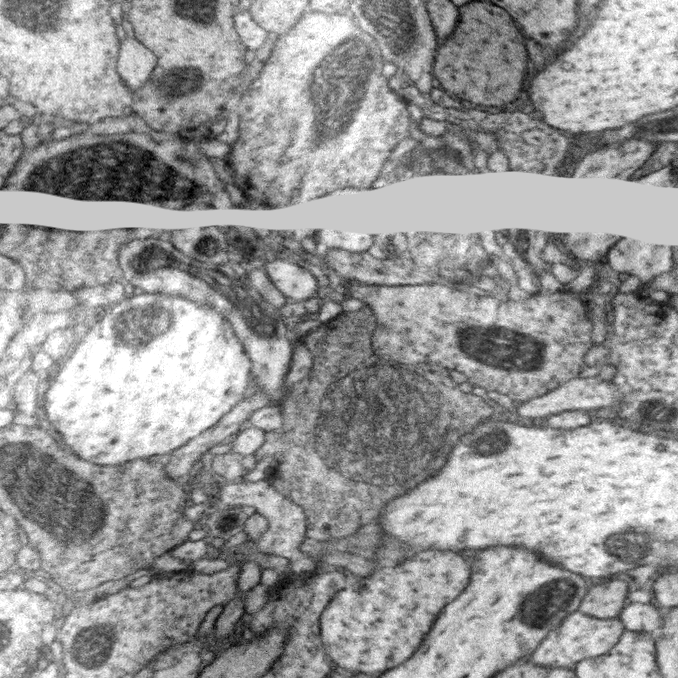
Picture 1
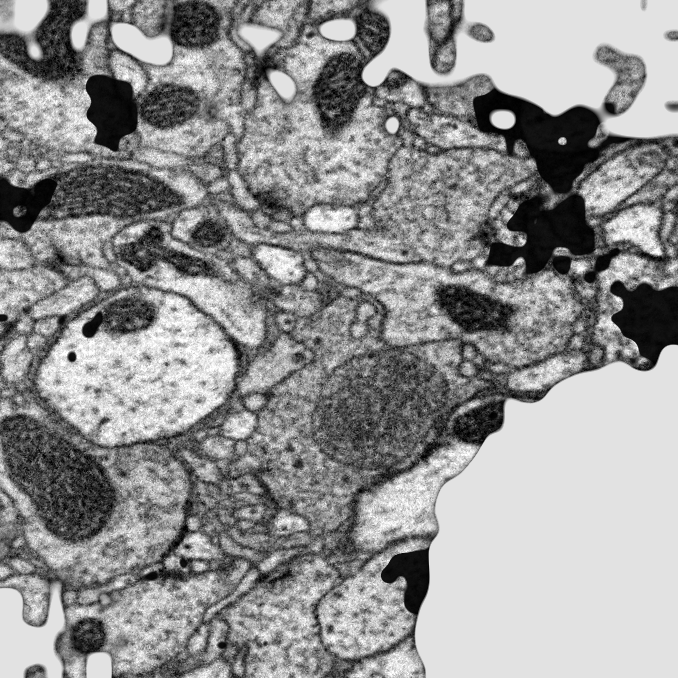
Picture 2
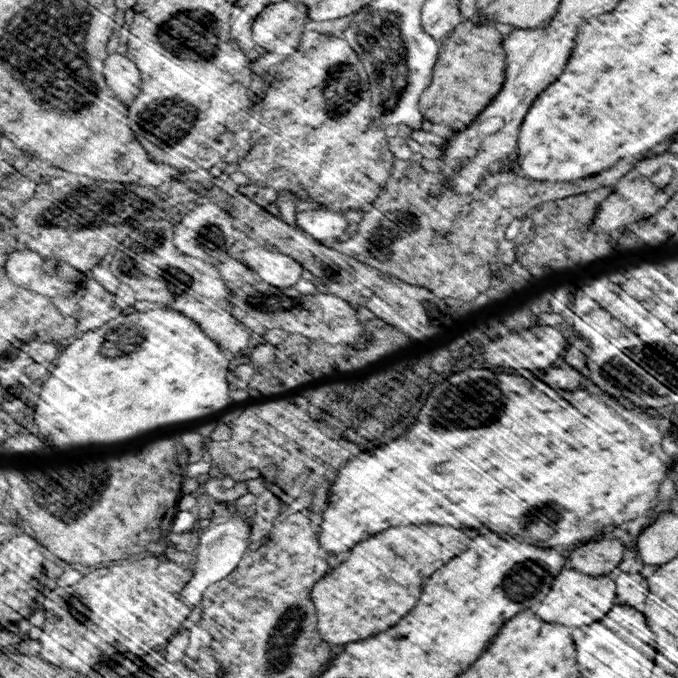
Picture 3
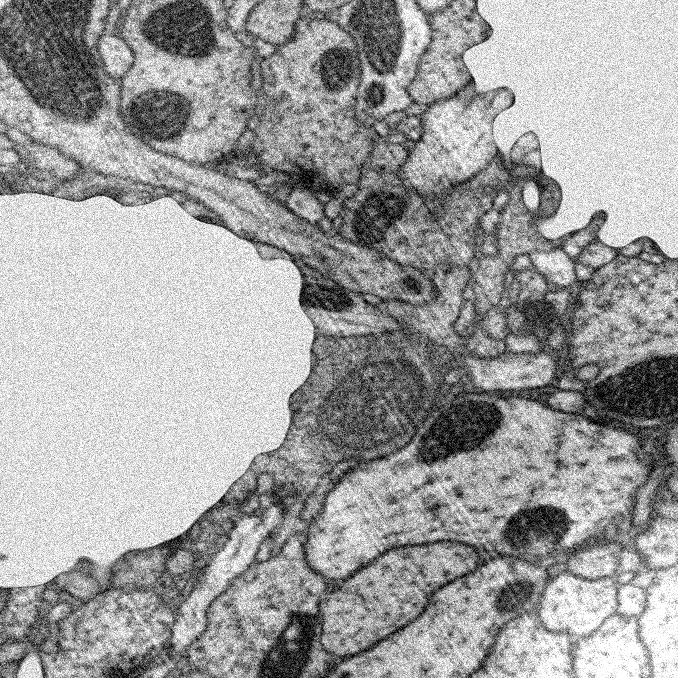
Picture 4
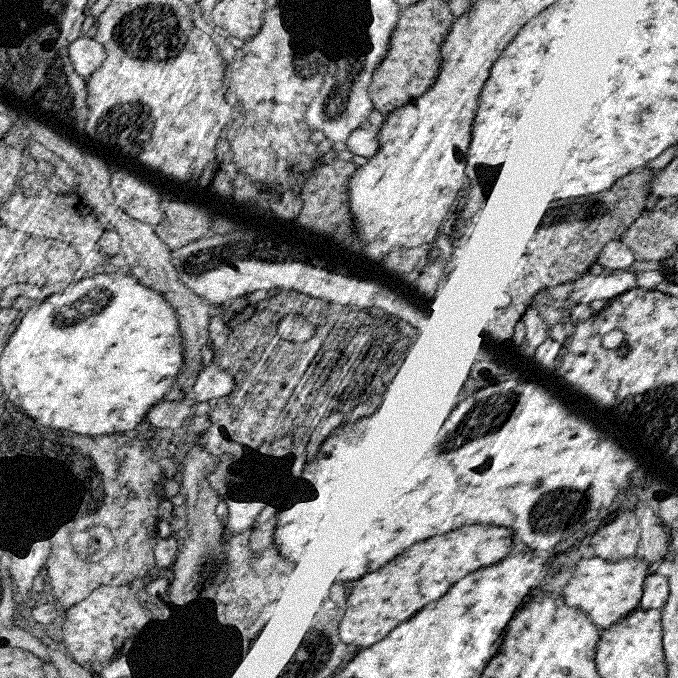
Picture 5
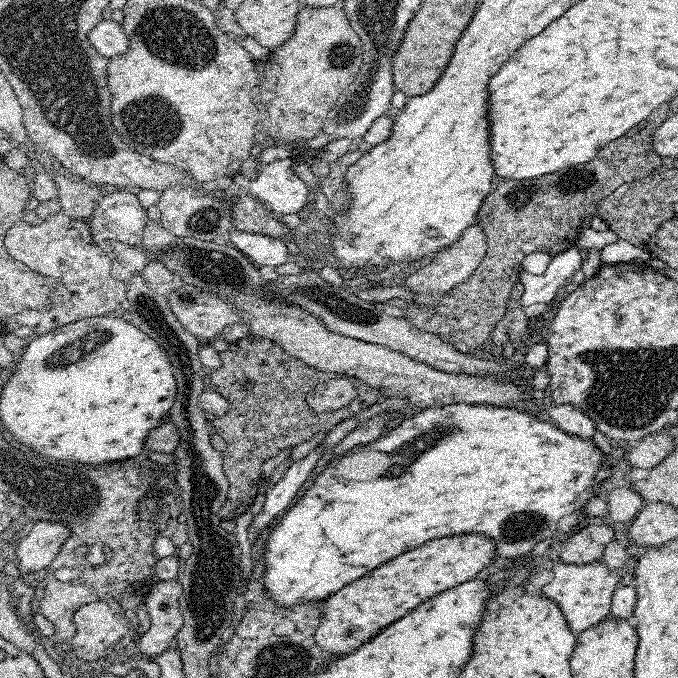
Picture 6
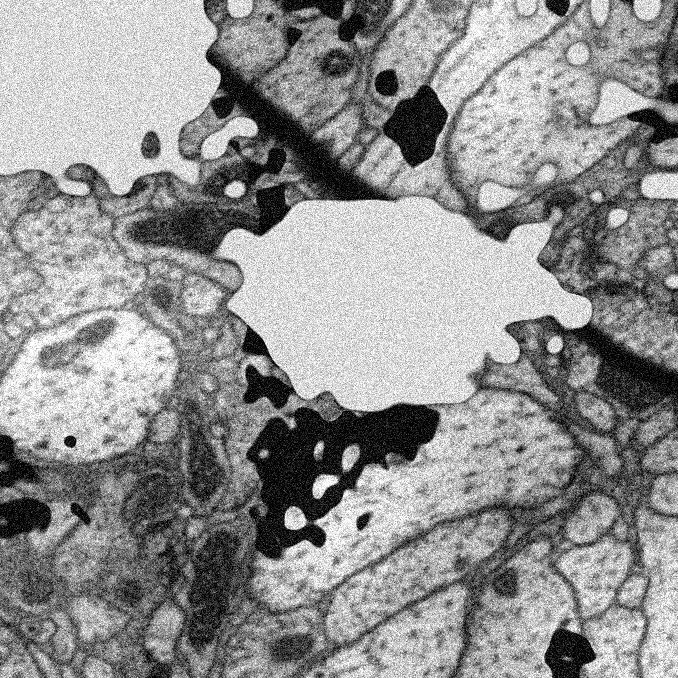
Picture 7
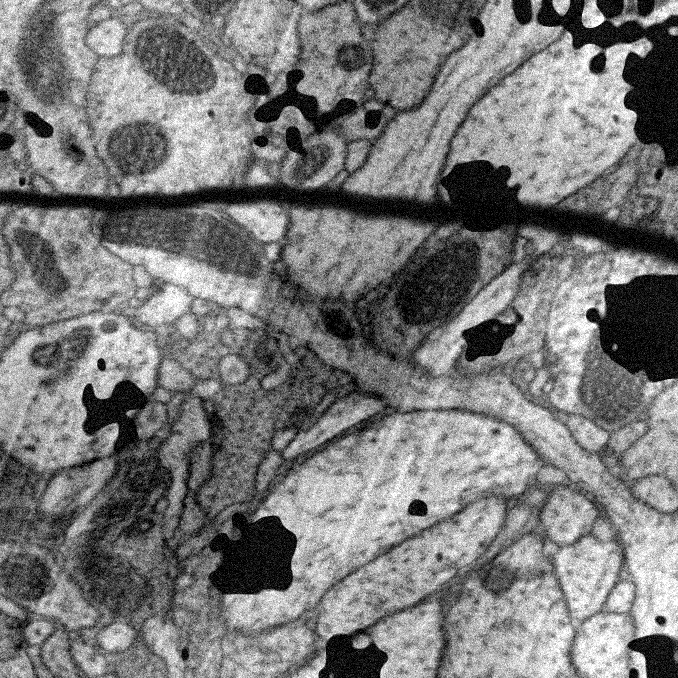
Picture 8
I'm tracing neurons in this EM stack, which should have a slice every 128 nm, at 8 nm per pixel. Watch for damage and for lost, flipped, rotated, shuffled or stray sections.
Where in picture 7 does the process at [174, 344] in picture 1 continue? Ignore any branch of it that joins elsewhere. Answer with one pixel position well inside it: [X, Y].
[87, 390]

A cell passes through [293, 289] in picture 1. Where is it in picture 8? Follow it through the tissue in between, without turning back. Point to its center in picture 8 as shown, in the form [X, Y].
[259, 211]

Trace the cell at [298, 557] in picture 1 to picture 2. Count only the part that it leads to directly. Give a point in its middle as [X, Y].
[285, 523]

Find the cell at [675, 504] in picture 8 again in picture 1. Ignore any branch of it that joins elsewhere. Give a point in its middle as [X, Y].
[672, 590]

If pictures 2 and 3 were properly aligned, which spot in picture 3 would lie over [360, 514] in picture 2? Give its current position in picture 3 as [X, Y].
[355, 496]

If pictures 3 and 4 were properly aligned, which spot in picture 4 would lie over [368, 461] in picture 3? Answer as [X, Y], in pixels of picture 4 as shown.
[373, 480]

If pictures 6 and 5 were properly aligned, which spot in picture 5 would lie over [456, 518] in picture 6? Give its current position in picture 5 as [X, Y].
[488, 503]

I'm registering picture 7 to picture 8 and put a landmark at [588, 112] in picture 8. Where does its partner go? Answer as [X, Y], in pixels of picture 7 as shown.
[576, 105]

